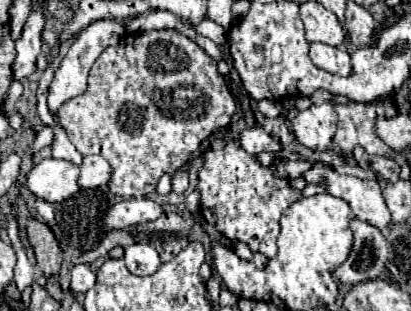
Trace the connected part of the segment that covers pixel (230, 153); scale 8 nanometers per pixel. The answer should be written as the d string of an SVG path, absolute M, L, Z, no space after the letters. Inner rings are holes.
M227 139L223 149L209 149L203 153L203 165L199 169L199 181L197 191L201 193L201 215L203 219L213 225L219 233L223 233L229 241L245 243L253 253L263 253L267 259L273 259L277 255L277 235L279 235L279 217L283 215L285 207L289 207L293 201L303 197L303 191L289 185L289 179L277 177L275 171L279 167L281 159L275 157L271 165L261 165L255 155L249 155L239 139Z

